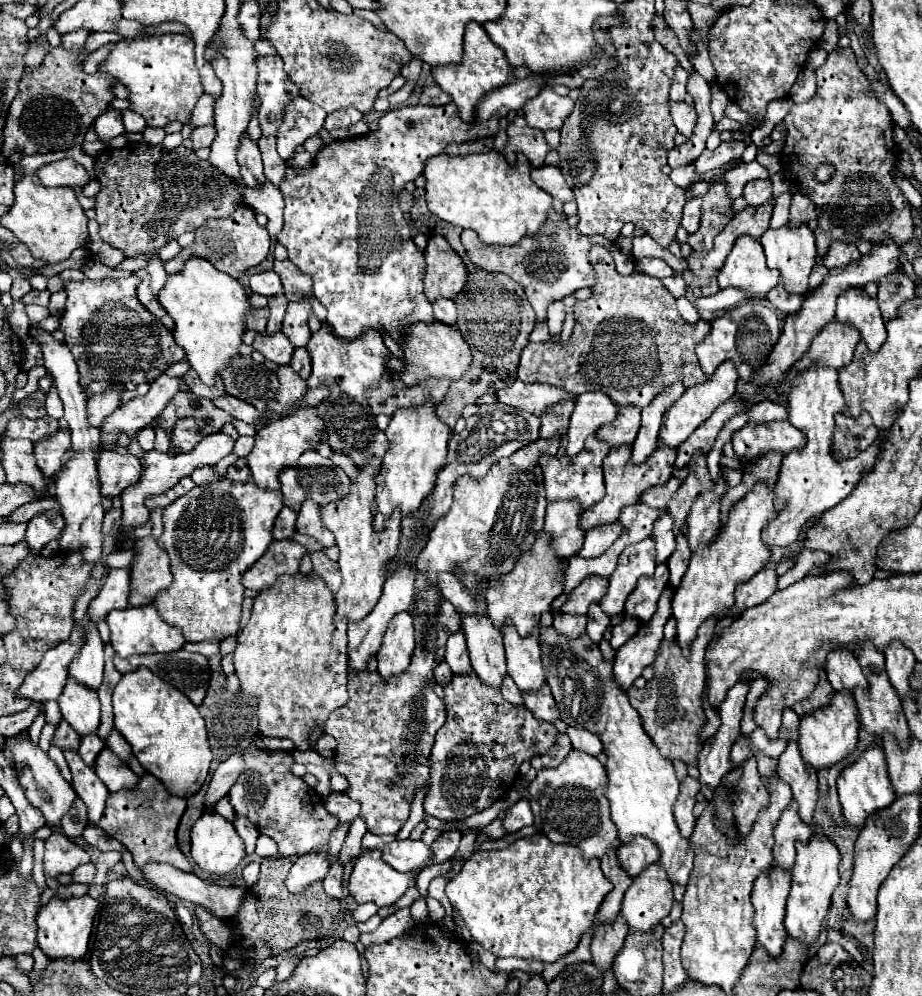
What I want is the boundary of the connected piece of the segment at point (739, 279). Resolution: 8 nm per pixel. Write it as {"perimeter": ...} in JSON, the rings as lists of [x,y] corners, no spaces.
{"perimeter":[[[739,237],[731,249],[731,253],[727,255],[725,265],[719,269],[719,287],[739,287],[745,289],[749,293],[767,293],[769,289],[773,289],[779,281],[779,271],[773,271],[765,265],[765,255],[763,255],[763,247],[757,239],[753,237]]]}

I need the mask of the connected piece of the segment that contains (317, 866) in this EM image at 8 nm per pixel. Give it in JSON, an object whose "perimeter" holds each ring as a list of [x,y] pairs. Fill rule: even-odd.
{"perimeter":[[[325,851],[303,855],[293,863],[285,879],[285,885],[291,893],[301,893],[309,883],[321,881],[327,875],[327,871],[329,871],[329,857]]]}

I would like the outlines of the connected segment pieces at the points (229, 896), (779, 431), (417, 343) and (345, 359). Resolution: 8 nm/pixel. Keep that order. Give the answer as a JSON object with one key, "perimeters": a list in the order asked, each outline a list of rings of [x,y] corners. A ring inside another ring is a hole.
{"perimeters":[[[[145,863],[145,865],[141,867],[141,875],[143,875],[151,885],[155,885],[157,889],[167,891],[167,893],[179,897],[181,901],[187,901],[187,903],[193,903],[193,905],[197,905],[197,903],[205,905],[213,915],[222,920],[232,919],[238,914],[239,905],[241,905],[243,893],[245,893],[245,891],[239,889],[239,887],[219,887],[219,885],[215,885],[215,883],[203,881],[203,879],[199,879],[195,873],[183,873],[183,871],[175,869],[175,867],[169,867],[167,863]]],[[[785,421],[771,423],[747,423],[743,429],[733,433],[733,449],[741,461],[753,461],[767,451],[781,451],[787,455],[795,447],[805,445],[803,433]]],[[[441,321],[415,323],[411,325],[411,329],[405,329],[401,335],[401,349],[405,353],[405,369],[401,371],[401,379],[405,385],[415,385],[427,377],[447,377],[451,381],[457,381],[463,373],[469,371],[471,365],[471,349],[461,337],[459,329],[455,329],[453,325],[445,325]]],[[[321,325],[319,331],[315,331],[307,343],[307,351],[313,359],[313,373],[307,379],[309,387],[317,387],[319,383],[329,385],[329,399],[317,405],[321,419],[325,421],[325,429],[329,433],[329,445],[335,451],[345,451],[355,465],[367,463],[371,457],[383,459],[387,451],[387,437],[383,431],[375,425],[375,415],[369,409],[365,389],[379,385],[381,375],[385,373],[385,357],[389,351],[385,351],[381,333],[367,331],[359,339],[343,341],[337,339],[337,335],[327,327]]]]}

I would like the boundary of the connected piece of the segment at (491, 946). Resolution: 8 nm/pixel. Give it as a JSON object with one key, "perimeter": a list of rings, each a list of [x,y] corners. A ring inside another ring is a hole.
{"perimeter":[[[535,833],[531,837],[521,837],[517,839],[515,843],[511,843],[507,849],[501,849],[501,851],[475,851],[467,863],[463,865],[461,873],[457,877],[453,877],[445,889],[451,905],[455,909],[459,909],[461,917],[465,919],[471,935],[475,941],[479,941],[485,949],[489,949],[495,957],[523,957],[523,959],[539,959],[543,963],[555,963],[559,957],[571,953],[581,935],[591,927],[591,923],[595,921],[595,915],[605,899],[605,895],[611,891],[611,881],[605,879],[603,871],[601,871],[601,861],[599,859],[583,859],[583,855],[579,855],[579,849],[577,847],[571,847],[571,845],[557,845],[557,843],[551,843],[543,833]]]}

